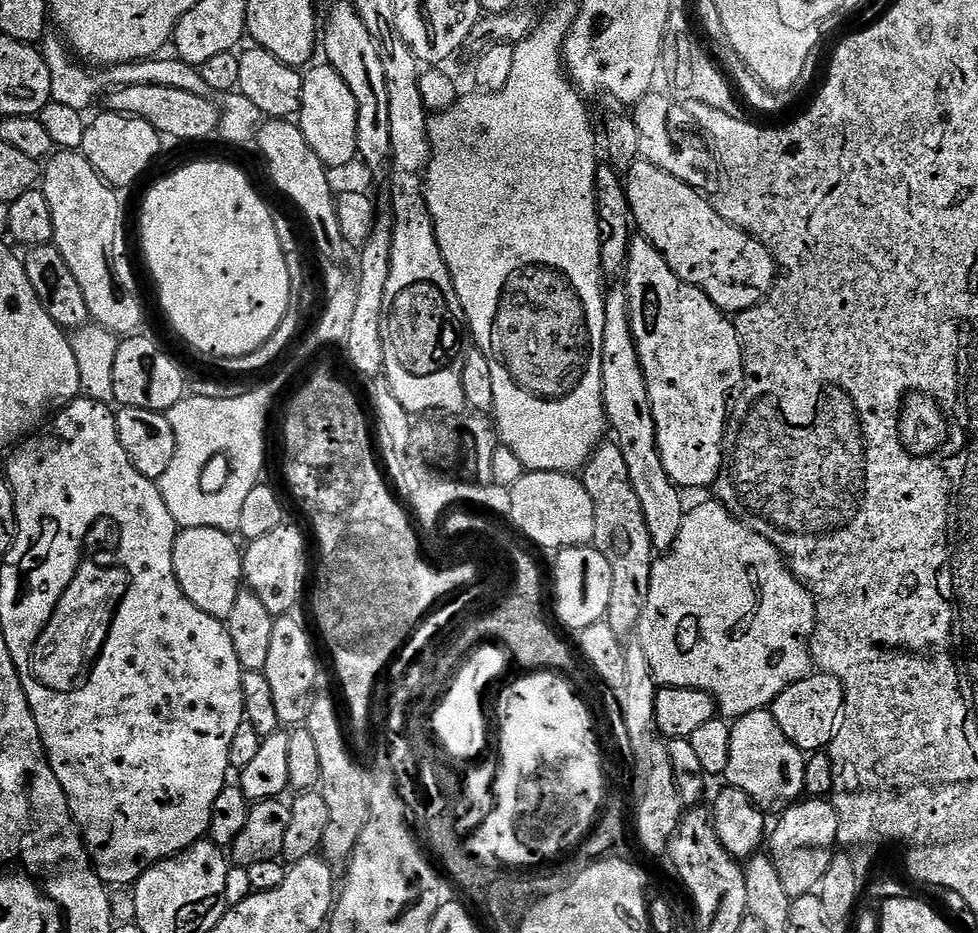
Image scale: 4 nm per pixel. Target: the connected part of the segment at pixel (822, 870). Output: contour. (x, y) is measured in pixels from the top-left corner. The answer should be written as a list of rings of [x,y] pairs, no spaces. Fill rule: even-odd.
[[[804,798],[779,813],[777,820],[780,821],[776,829],[770,832],[770,855],[774,866],[778,866],[778,878],[782,878],[788,896],[805,896],[807,892],[819,889],[820,880],[826,874],[826,866],[830,866],[837,847],[836,809],[827,799]]]

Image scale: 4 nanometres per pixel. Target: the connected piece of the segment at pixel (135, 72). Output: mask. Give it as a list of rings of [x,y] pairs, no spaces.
[[[56,30],[44,33],[42,51],[46,70],[50,70],[51,103],[58,106],[70,106],[83,113],[89,111],[88,107],[95,100],[103,101],[115,87],[125,88],[126,86],[146,86],[149,84],[150,86],[174,86],[174,90],[187,90],[190,94],[198,94],[199,96],[208,96],[210,92],[199,67],[187,64],[185,60],[179,58],[135,60],[133,64],[114,64],[111,66],[85,66],[73,55],[63,35]]]

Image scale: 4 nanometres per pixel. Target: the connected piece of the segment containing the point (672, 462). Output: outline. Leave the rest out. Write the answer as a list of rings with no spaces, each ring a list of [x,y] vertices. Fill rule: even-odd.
[[[639,234],[631,237],[626,265],[627,274],[628,313],[632,319],[632,333],[634,334],[634,342],[638,350],[638,358],[640,359],[640,365],[646,378],[646,390],[649,391],[650,406],[653,407],[653,418],[656,423],[656,445],[660,451],[662,466],[673,484],[681,490],[687,490],[687,488],[708,488],[712,483],[715,485],[721,479],[721,477],[719,478],[720,467],[723,464],[725,467],[726,464],[726,452],[724,456],[724,431],[728,428],[728,395],[735,388],[737,391],[744,383],[744,345],[740,342],[740,336],[736,332],[735,323],[725,313],[721,312],[718,306],[714,306],[714,302],[710,302],[710,298],[706,293],[694,286],[690,286],[686,282],[682,282],[682,278],[678,278],[678,274],[674,274],[674,270],[670,270],[666,258],[662,258],[659,250],[646,237]]]

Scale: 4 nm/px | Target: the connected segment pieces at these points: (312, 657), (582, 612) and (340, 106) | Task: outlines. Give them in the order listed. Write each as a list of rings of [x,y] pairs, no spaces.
[[[296,614],[275,617],[274,634],[270,637],[270,654],[263,671],[270,682],[270,690],[274,693],[274,707],[278,710],[281,725],[303,725],[310,714],[310,706],[317,691],[316,652],[312,649],[307,626]]]
[[[594,546],[561,548],[556,556],[556,616],[568,628],[579,630],[599,624],[608,615],[610,590],[614,586],[614,574],[610,574],[610,562],[606,562]]]
[[[327,62],[318,64],[309,67],[303,73],[304,89],[298,123],[306,142],[310,142],[310,150],[318,154],[325,168],[335,170],[335,168],[344,168],[352,159],[354,161],[357,159],[358,106],[354,102],[354,94],[350,86],[342,82],[342,74],[338,74],[338,70],[331,68]]]

